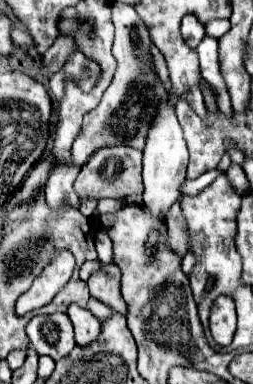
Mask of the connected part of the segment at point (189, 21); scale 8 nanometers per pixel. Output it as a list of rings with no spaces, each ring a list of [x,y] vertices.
[[[185,16],[185,20],[181,22],[181,34],[183,34],[183,40],[191,46],[191,48],[197,48],[199,42],[205,38],[205,26],[193,16]]]

